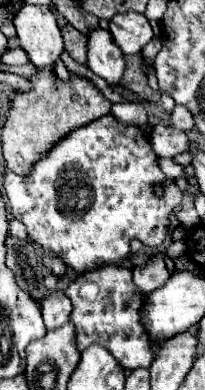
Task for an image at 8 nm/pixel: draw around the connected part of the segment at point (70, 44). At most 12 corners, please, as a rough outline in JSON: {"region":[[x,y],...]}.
{"region":[[72,24],[60,28],[64,48],[86,64],[86,36]]}

